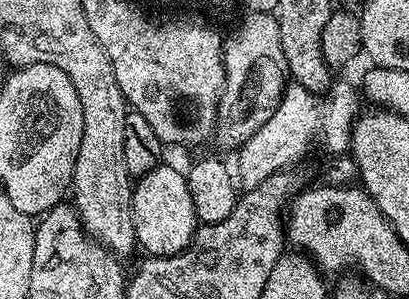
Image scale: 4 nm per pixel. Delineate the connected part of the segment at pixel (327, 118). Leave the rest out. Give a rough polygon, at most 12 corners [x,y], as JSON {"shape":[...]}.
{"shape":[[287,82],[276,113],[237,148],[246,189],[294,165],[321,135],[349,136],[355,84],[323,97]]}

